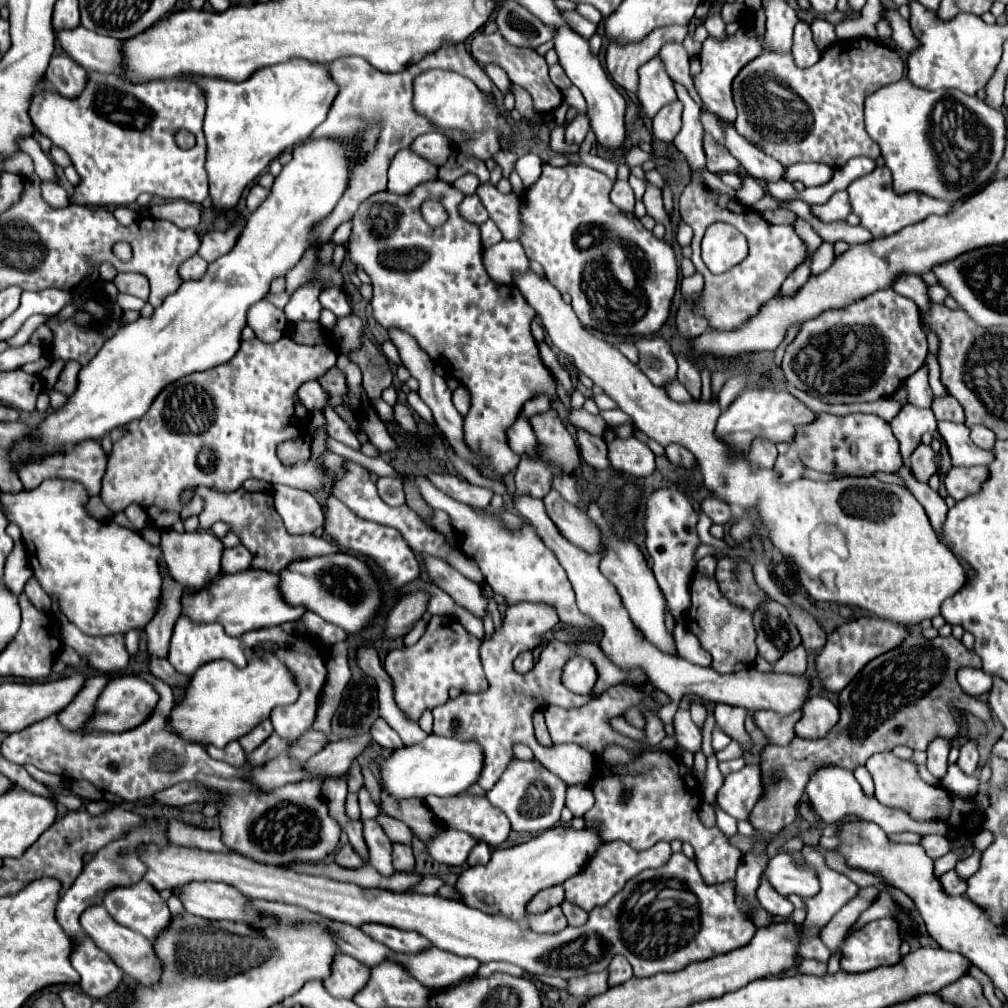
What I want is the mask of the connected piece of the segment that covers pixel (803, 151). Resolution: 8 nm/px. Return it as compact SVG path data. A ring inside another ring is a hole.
M849 39L831 43L813 67L799 69L791 55L777 51L763 51L759 57L749 61L739 75L733 79L733 101L737 107L735 129L749 143L757 145L763 153L775 157L781 165L793 165L803 161L827 163L833 169L845 165L851 157L867 155L879 157L881 149L865 131L863 101L869 93L891 85L903 77L905 65L895 49L889 49L871 39Z

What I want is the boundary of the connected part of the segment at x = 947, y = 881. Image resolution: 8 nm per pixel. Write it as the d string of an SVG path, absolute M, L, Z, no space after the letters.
M951 869L951 871L943 873L939 881L941 881L941 885L943 885L943 889L945 889L947 893L963 895L963 893L967 891L967 883L957 875L957 871L955 871L955 869Z

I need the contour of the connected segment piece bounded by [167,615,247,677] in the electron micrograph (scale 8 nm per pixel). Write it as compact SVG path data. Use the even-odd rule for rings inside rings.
M181 615L179 621L175 623L167 659L177 673L187 675L187 677L191 677L203 663L209 663L215 659L227 659L239 669L243 669L247 665L247 655L243 651L241 639L229 637L219 623L191 623L185 615Z

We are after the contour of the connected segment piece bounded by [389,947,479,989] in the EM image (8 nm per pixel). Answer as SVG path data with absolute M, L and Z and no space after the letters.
M435 947L421 953L391 953L389 961L407 969L427 989L445 989L449 983L473 975L479 967L473 957L459 957Z

